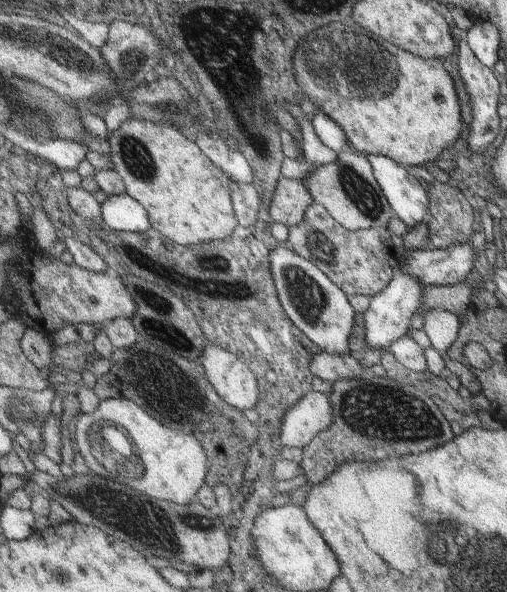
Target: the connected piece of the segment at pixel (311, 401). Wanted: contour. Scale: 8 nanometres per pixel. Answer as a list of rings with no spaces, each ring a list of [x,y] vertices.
[[[316,391],[301,397],[282,421],[281,443],[290,448],[306,446],[319,430],[327,429],[332,420],[332,409],[327,395]]]

